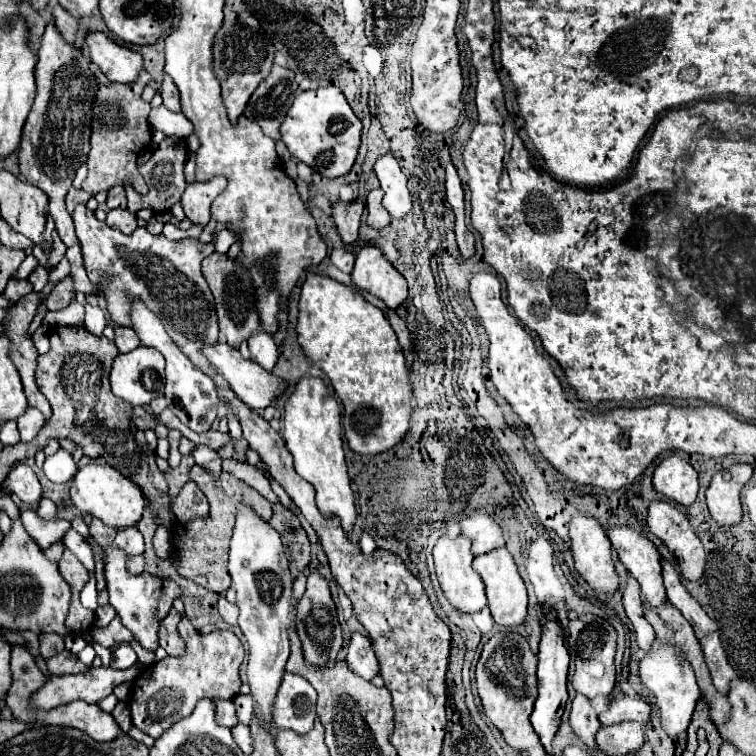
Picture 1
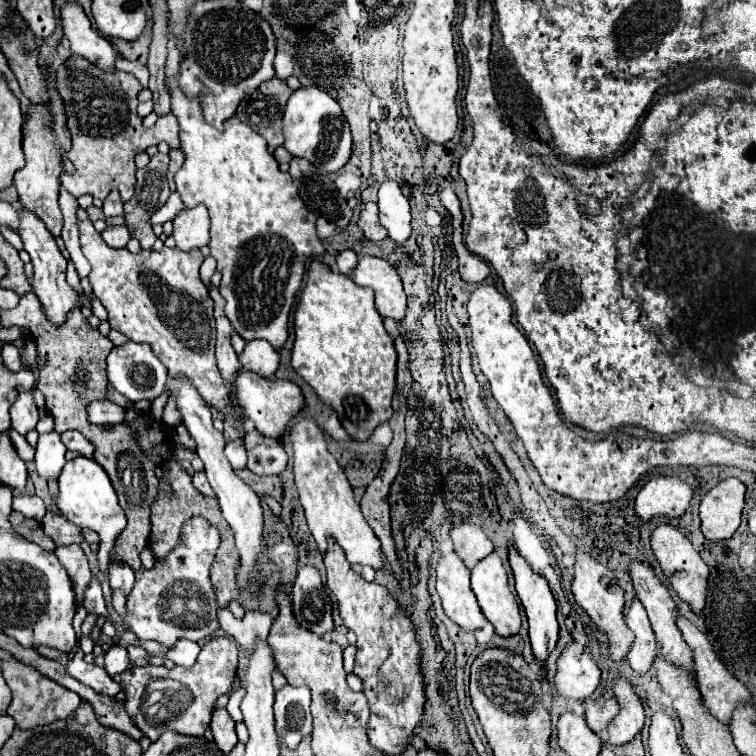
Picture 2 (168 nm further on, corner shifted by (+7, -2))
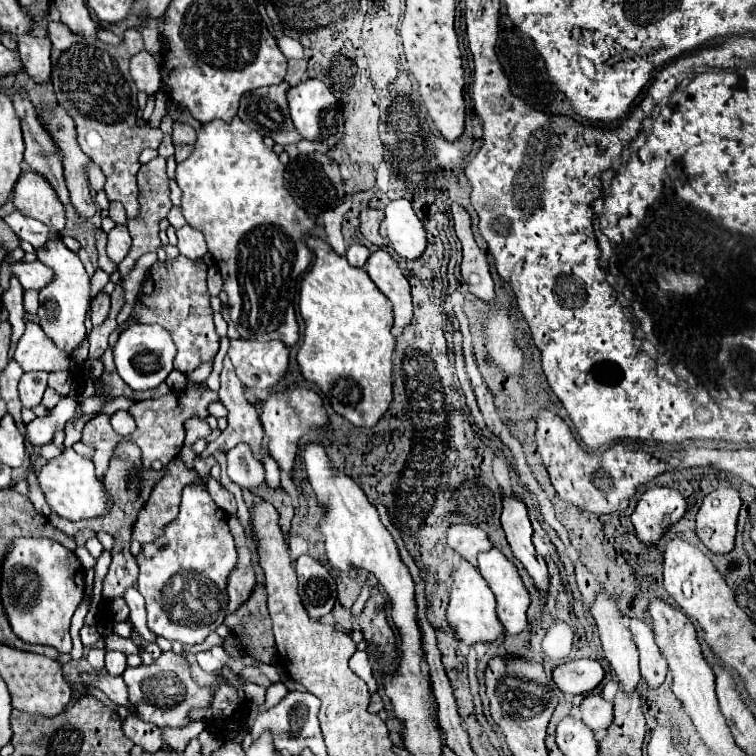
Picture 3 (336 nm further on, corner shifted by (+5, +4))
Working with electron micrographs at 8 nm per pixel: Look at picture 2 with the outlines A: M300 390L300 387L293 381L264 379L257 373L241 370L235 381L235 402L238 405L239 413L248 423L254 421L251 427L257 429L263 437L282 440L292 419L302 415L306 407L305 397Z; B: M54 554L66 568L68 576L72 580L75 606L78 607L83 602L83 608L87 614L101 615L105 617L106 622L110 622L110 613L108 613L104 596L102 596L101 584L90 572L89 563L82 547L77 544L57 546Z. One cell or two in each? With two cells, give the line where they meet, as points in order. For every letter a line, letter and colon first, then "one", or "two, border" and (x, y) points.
A: one
B: two, border (92, 575), (82, 592), (83, 601)

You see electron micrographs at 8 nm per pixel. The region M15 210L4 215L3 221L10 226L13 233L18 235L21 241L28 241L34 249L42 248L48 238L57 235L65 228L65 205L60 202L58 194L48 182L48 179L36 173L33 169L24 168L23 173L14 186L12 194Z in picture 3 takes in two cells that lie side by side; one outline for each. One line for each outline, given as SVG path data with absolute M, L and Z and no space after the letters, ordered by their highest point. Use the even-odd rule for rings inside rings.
M24 168L14 186L12 198L15 210L27 217L54 228L56 232L65 228L65 205L48 179L33 169Z
M17 210L4 215L3 221L10 226L10 229L18 235L21 241L28 241L34 249L42 248L48 238L58 233L54 228L48 227L48 225L38 222L36 219L31 219Z

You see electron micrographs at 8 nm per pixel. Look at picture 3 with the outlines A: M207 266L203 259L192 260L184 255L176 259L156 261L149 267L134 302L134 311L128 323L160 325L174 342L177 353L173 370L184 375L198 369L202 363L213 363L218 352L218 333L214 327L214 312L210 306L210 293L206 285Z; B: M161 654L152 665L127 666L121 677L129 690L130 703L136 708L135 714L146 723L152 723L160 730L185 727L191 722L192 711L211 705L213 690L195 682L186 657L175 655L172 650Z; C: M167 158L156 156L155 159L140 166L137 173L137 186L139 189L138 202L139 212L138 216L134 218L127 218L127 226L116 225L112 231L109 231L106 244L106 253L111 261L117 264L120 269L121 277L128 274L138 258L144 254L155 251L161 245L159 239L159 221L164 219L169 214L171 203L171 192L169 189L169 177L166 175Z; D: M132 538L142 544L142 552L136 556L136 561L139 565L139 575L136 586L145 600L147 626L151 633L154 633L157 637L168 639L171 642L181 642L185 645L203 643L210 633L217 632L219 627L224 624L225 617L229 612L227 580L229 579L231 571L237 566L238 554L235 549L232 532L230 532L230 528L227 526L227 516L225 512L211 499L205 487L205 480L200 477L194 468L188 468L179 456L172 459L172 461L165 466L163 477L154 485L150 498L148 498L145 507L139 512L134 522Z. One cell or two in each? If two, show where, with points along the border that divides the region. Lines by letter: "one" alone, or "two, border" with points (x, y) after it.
A: one
B: one
C: two, border (127, 226), (131, 243), (127, 252), (117, 264)
D: two, border (200, 479), (189, 484), (182, 491), (177, 514), (162, 532), (152, 541), (142, 544)

